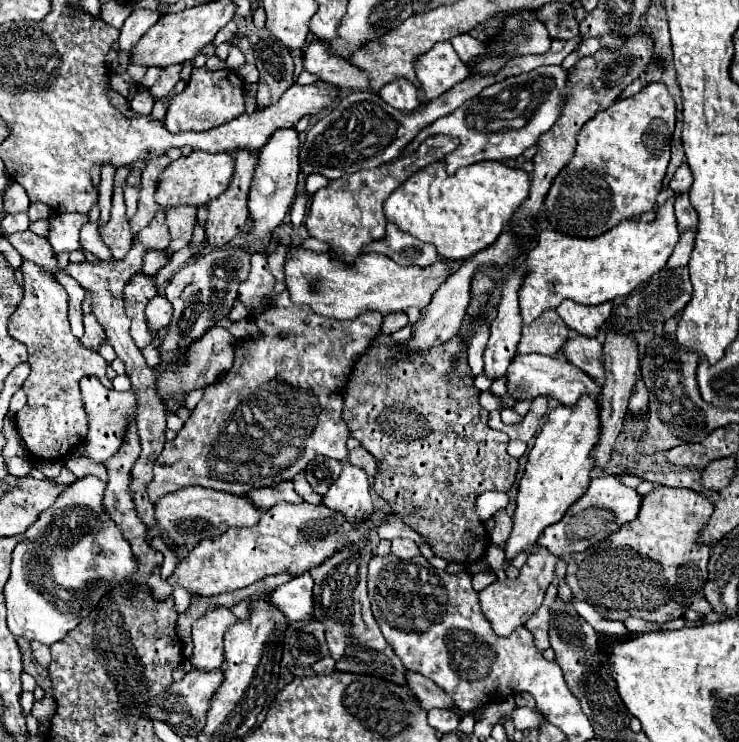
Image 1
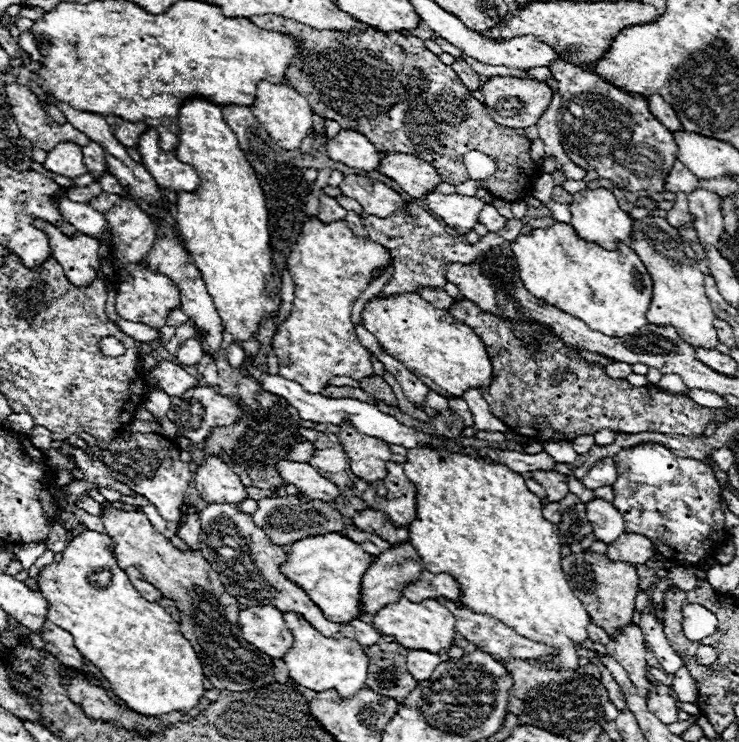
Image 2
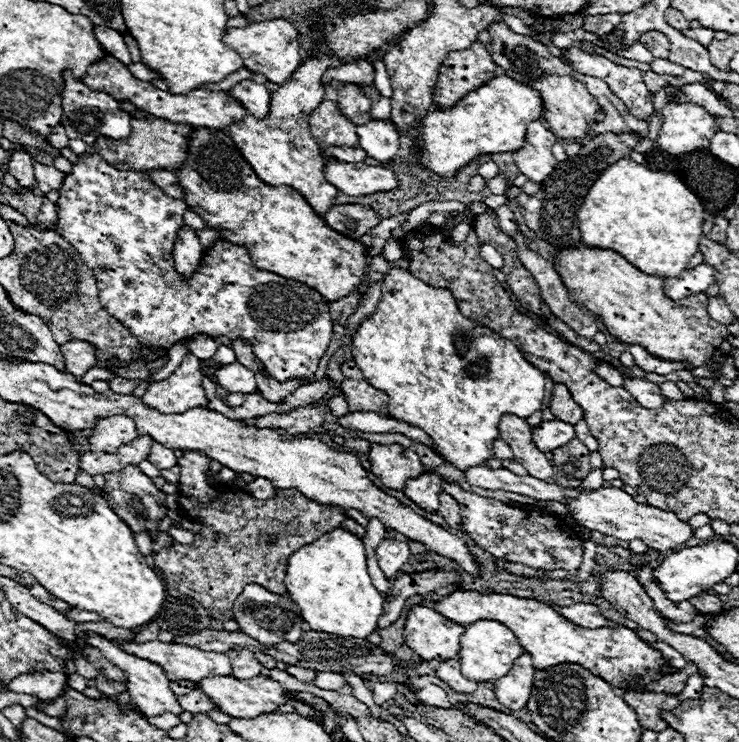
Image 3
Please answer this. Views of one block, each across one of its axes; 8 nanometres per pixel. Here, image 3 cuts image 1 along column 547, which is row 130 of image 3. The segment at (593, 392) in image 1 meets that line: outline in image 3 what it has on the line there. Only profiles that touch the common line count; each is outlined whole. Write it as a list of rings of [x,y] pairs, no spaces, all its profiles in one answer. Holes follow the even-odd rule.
[[[370,120],[358,126],[358,138],[360,148],[382,164],[392,162],[400,150],[400,134],[390,120]]]

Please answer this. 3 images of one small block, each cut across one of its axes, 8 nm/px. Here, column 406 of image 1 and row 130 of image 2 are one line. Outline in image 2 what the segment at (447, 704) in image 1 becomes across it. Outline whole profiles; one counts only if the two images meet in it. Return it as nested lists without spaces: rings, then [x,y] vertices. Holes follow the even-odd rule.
[[[650,96],[650,110],[654,112],[654,116],[656,116],[668,130],[672,130],[672,132],[684,130],[684,126],[682,126],[682,122],[680,122],[680,118],[676,116],[674,108],[672,108],[666,100],[662,100],[660,96]]]

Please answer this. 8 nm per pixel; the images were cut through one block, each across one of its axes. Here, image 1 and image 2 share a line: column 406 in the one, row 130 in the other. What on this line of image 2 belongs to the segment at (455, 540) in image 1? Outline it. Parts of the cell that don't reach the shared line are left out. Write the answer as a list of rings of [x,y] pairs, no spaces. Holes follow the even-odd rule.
[[[274,14],[250,16],[248,20],[266,30],[290,34],[290,38],[300,42],[300,52],[296,54],[294,60],[290,60],[290,66],[284,76],[286,84],[298,90],[300,94],[304,94],[312,110],[322,118],[336,120],[342,128],[356,130],[366,138],[370,138],[370,142],[376,146],[378,152],[414,154],[430,162],[444,182],[456,186],[458,182],[468,180],[468,172],[464,168],[462,156],[468,150],[478,150],[496,162],[496,174],[486,180],[478,180],[480,188],[486,188],[488,192],[492,192],[494,196],[506,202],[516,202],[528,190],[532,190],[534,180],[542,170],[536,168],[536,164],[530,158],[530,140],[526,138],[524,130],[512,130],[496,124],[490,118],[488,108],[480,100],[476,100],[470,94],[470,90],[466,90],[466,86],[452,70],[452,66],[442,64],[440,58],[432,54],[420,38],[412,34],[402,36],[400,32],[382,32],[376,30],[374,26],[370,26],[360,36],[340,30],[316,30],[312,26]]]

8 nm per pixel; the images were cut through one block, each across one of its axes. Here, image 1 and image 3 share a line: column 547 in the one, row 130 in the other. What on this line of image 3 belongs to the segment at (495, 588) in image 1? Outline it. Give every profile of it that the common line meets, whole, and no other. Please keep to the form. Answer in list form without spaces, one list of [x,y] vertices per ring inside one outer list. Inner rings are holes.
[[[542,76],[532,82],[532,88],[540,92],[546,108],[546,128],[560,140],[578,140],[588,136],[590,124],[598,122],[596,112],[600,110],[596,98],[586,90],[582,82],[572,80],[570,76]]]

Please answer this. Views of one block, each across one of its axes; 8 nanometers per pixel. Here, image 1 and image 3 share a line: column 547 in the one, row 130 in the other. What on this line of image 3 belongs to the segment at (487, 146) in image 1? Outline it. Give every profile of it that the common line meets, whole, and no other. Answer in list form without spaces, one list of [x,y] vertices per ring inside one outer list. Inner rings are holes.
[[[66,74],[66,90],[62,100],[62,126],[70,138],[80,138],[86,144],[94,144],[96,138],[106,136],[112,140],[124,140],[132,134],[132,116],[120,108],[120,102],[114,100],[110,94],[90,90],[84,82],[76,80],[72,74]]]

